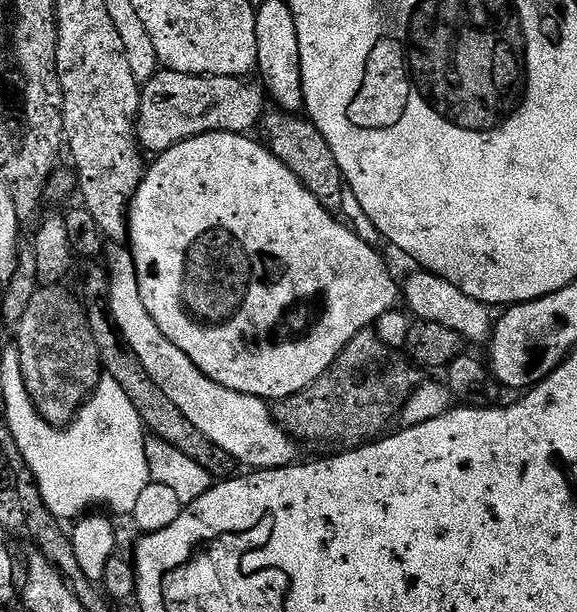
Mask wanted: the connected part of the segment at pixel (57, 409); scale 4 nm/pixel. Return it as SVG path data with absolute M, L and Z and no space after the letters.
M66 286L39 287L32 306L28 306L24 318L16 325L16 332L20 368L36 410L49 424L71 424L104 375L83 301L79 297L77 300Z

